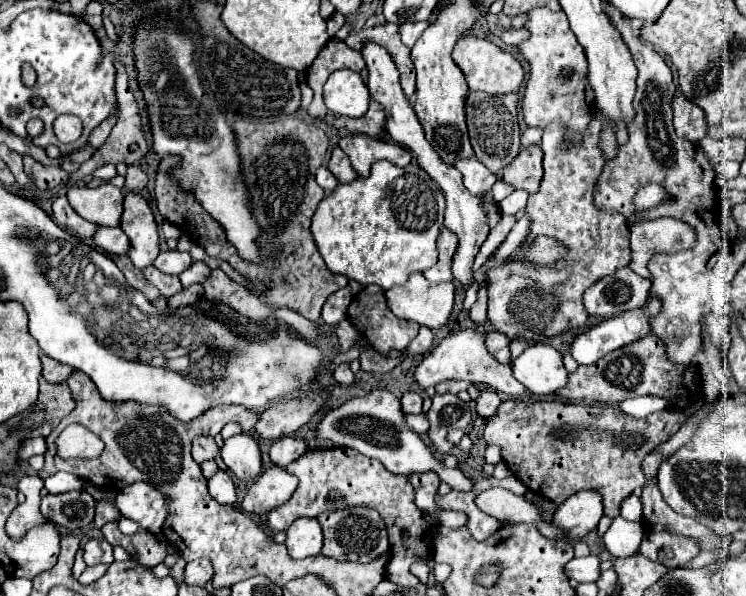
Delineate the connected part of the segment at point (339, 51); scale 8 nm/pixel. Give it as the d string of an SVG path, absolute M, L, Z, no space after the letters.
M330 41L320 55L314 59L312 67L308 69L308 85L314 91L314 99L308 107L310 117L320 117L326 113L324 101L322 101L322 85L326 83L326 79L338 71L338 69L352 69L356 73L360 73L366 67L366 63L362 61L362 55L354 49L350 49L344 41Z

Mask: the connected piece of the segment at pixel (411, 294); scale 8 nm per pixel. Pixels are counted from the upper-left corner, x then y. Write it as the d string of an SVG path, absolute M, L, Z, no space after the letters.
M412 273L404 285L384 291L384 297L388 301L390 311L396 317L406 319L406 321L416 321L418 325L424 325L430 329L438 329L448 321L450 311L454 307L454 289L456 289L454 283L438 283L436 285L436 283L428 283L420 273Z

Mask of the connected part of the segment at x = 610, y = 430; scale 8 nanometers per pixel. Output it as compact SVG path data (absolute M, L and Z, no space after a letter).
M560 399L554 401L504 401L500 403L496 415L486 419L484 441L488 445L500 445L502 459L506 461L510 473L518 477L528 489L552 499L556 505L566 501L570 495L578 491L598 491L602 495L604 513L608 517L620 515L620 503L636 489L646 483L646 475L642 471L644 457L660 443L668 441L684 423L684 413L664 409L660 413L652 413L644 419L632 419L618 411L612 405L584 405L584 403L564 403Z

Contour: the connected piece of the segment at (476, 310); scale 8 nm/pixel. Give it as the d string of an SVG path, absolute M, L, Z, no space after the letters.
M484 283L484 287L478 291L478 301L476 301L476 305L472 307L472 311L470 311L470 319L472 319L480 329L484 329L484 321L486 321L486 303L488 303L488 297L486 297L486 283Z

